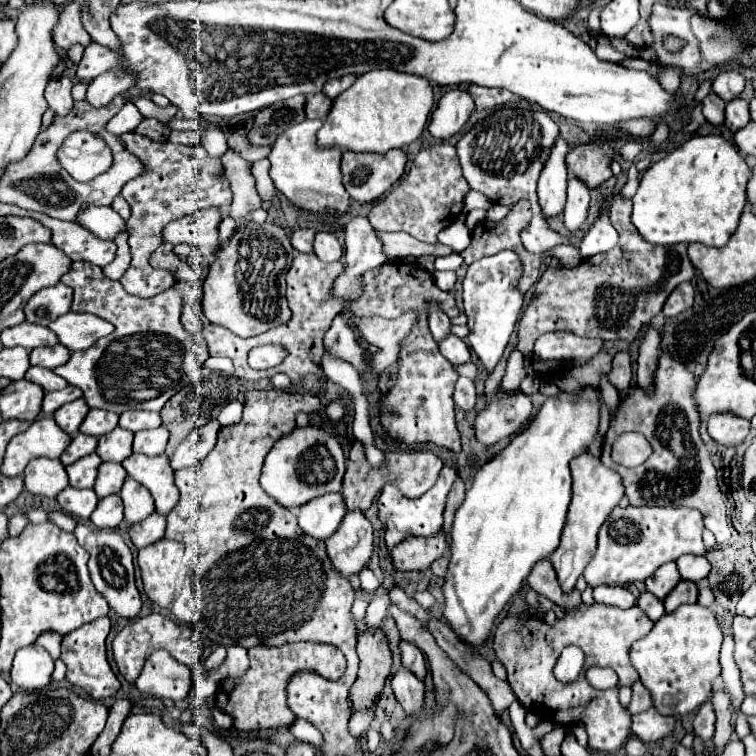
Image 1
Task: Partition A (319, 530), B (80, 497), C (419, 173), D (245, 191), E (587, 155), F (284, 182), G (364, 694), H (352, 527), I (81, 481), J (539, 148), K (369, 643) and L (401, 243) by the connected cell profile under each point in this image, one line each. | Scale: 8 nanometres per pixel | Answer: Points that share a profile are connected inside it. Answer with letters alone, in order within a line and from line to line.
A
B
C
D
E
F
G K
H
I
J
L

